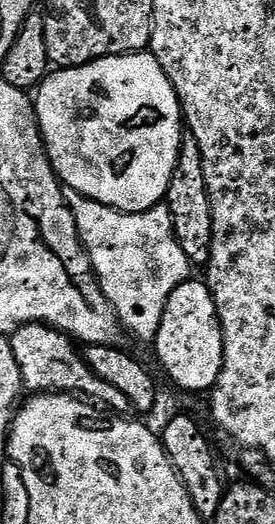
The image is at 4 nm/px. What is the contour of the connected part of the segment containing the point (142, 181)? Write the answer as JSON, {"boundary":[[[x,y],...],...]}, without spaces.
{"boundary":[[[149,52],[117,54],[111,58],[97,58],[94,62],[89,62],[83,66],[55,69],[42,81],[42,85],[37,87],[36,109],[38,112],[38,127],[42,130],[46,154],[49,156],[52,168],[63,187],[80,192],[85,198],[91,198],[125,214],[143,214],[144,211],[152,209],[153,206],[159,205],[165,199],[173,173],[176,172],[178,157],[181,156],[184,119],[182,117],[182,105],[178,103],[176,92],[168,80],[164,68],[160,68],[160,64],[153,54]]]}

